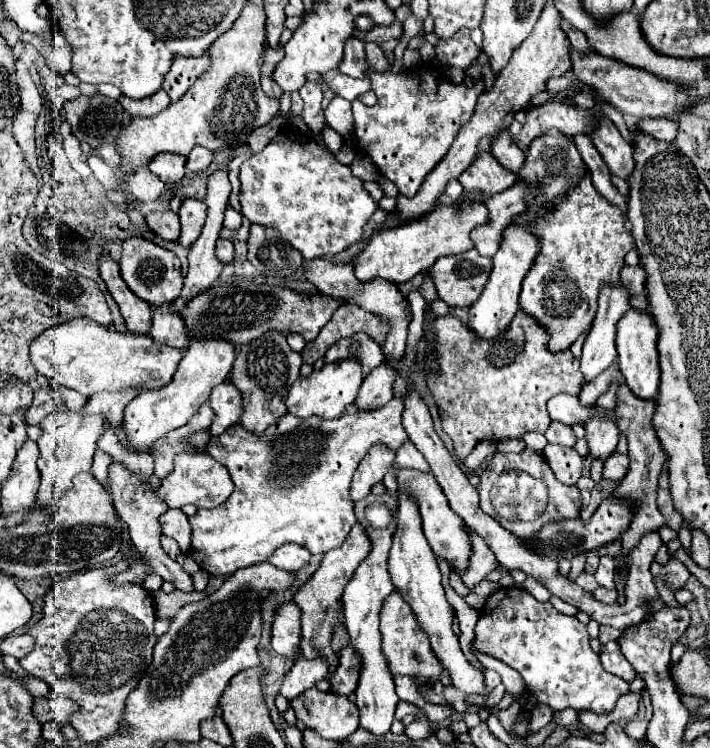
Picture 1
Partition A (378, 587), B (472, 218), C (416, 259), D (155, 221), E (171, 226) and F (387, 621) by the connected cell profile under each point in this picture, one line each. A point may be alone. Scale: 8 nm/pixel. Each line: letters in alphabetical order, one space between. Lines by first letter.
A
B C
D E
F

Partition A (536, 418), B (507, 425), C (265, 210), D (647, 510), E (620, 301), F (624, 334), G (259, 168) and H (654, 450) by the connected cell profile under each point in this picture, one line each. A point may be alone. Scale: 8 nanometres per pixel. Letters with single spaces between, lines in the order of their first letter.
A B
C G
D H
E
F

